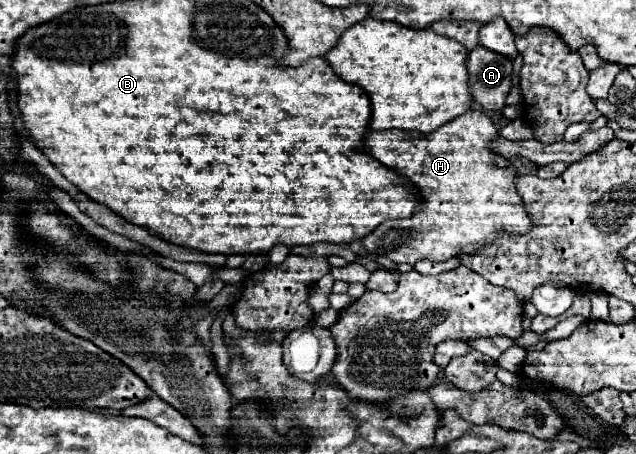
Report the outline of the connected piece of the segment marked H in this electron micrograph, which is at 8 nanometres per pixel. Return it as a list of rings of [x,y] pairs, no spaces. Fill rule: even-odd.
[[[472,109],[456,119],[452,119],[448,125],[442,125],[430,135],[414,133],[414,131],[370,131],[366,135],[368,153],[372,153],[380,163],[396,169],[400,175],[404,175],[424,197],[422,209],[412,219],[398,219],[398,221],[386,221],[376,227],[368,237],[362,239],[364,247],[370,253],[386,255],[394,263],[410,263],[428,259],[428,261],[448,261],[454,255],[462,253],[476,253],[484,245],[498,239],[498,233],[506,231],[510,235],[526,235],[532,231],[534,221],[526,213],[524,201],[516,191],[516,167],[502,157],[500,153],[494,153],[488,145],[496,141],[500,135],[496,123],[478,109]]]

